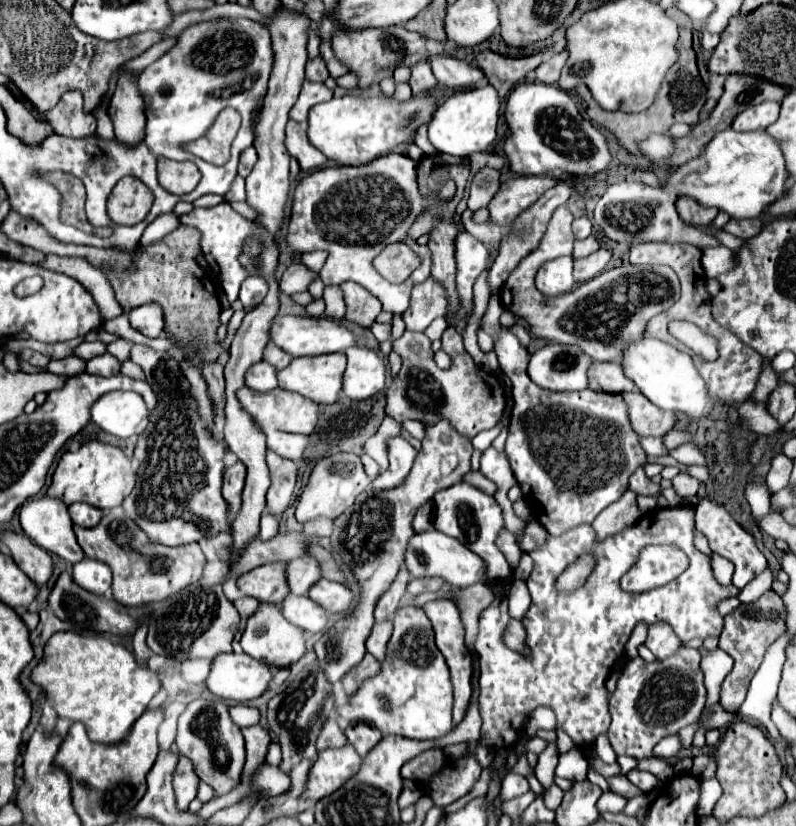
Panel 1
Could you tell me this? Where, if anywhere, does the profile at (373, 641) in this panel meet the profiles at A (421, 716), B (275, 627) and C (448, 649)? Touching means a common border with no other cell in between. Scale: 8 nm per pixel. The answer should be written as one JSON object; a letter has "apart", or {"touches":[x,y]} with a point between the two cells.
{"A":{"touches":[388,641]},"B":"apart","C":"apart"}

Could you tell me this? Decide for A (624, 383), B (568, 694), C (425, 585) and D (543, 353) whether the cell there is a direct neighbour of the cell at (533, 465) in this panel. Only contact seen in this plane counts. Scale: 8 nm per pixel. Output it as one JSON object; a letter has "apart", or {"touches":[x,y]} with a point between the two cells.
{"A":{"touches":[603,391]},"B":{"touches":[569,529]},"C":"apart","D":{"touches":[543,387]}}

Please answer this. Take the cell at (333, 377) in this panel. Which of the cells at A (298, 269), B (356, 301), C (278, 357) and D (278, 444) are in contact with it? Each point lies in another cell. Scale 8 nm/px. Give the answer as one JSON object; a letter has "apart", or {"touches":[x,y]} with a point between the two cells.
{"A":"apart","B":"apart","C":{"touches":[287,365]},"D":{"touches":[298,393]}}

